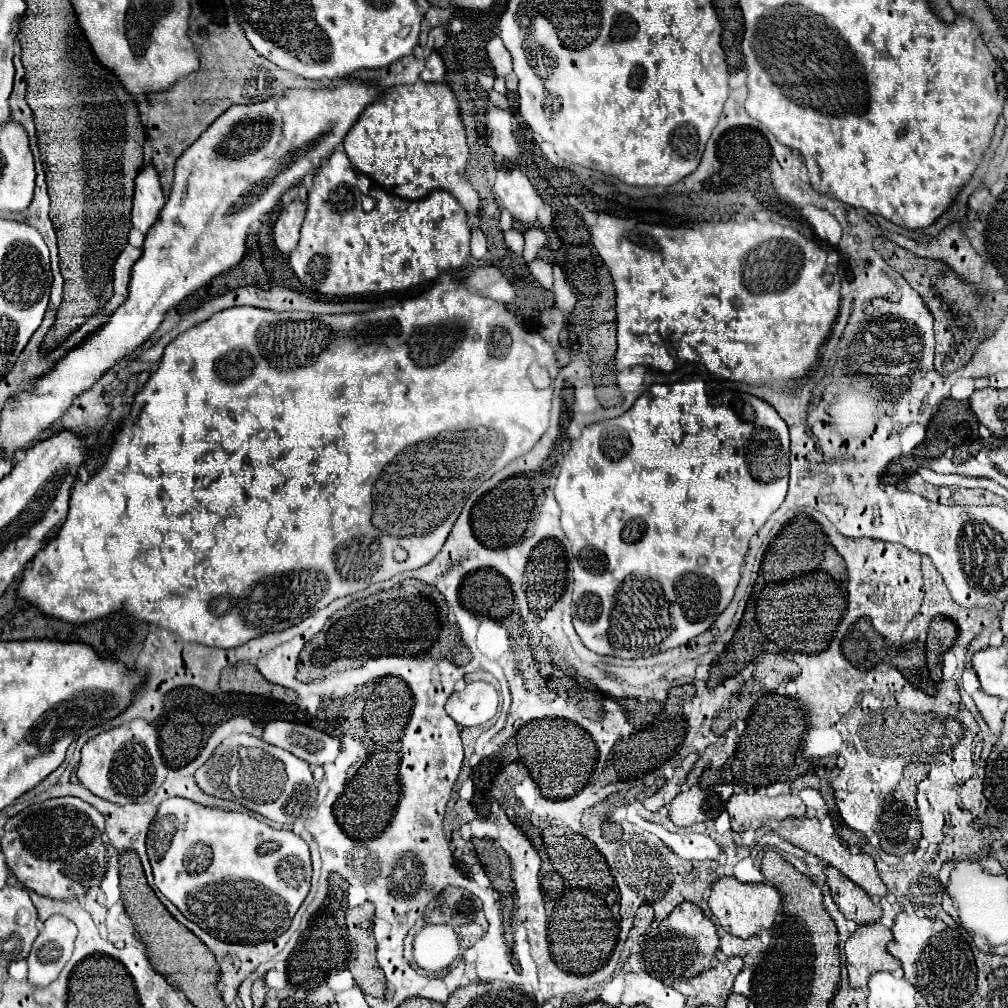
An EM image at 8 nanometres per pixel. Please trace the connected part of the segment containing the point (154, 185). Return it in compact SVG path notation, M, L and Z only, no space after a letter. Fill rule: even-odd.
M148 163L140 169L134 187L134 207L132 207L132 227L148 233L148 229L158 219L160 209L164 207L164 193L160 185L158 171Z

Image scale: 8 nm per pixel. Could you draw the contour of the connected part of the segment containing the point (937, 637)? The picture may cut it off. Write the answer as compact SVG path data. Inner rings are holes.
M934 619L928 629L928 639L926 639L926 659L928 659L928 669L930 677L934 681L942 679L942 655L952 647L958 639L958 629L950 619Z

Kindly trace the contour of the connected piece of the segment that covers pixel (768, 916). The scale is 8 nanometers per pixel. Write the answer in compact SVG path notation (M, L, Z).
M724 877L714 883L708 897L708 907L728 933L742 939L752 939L760 935L762 929L772 929L778 925L778 917L782 915L782 895L772 885L740 883L736 877Z

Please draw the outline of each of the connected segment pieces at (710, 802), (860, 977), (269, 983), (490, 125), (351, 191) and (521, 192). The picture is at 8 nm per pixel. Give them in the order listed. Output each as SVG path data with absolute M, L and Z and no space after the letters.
M714 785L708 789L690 787L668 803L668 817L678 827L712 821L726 809L726 803L732 793L732 785Z
M880 923L858 927L858 931L846 943L846 967L850 987L866 987L870 975L876 971L894 973L900 969L900 961L886 951L888 941L892 941L892 931Z
M270 970L267 972L264 978L265 984L269 988L282 989L286 987L288 983L288 975L284 971Z
M488 101L486 117L488 117L486 123L488 145L494 149L496 159L502 165L512 165L512 161L516 161L520 155L520 145L512 135L512 111L502 109Z
M334 151L318 169L318 173L314 175L314 185L308 191L308 211L306 211L306 219L302 223L302 231L300 231L300 243L298 247L290 253L288 263L292 267L292 271L296 273L296 277L300 279L300 283L316 293L328 295L328 297L354 297L354 295L368 295L368 293L390 293L390 291L406 291L410 287L416 287L420 283L426 281L434 281L440 273L444 271L460 271L464 267L466 257L470 255L470 227L468 227L468 217L464 207L448 193L448 191L432 191L428 197L420 199L420 201L404 201L388 191L384 191L382 187L378 187L372 179L368 179L366 175L362 175L360 171L356 171L352 167L352 163L348 161L344 151Z
M500 167L496 171L494 191L514 219L532 225L538 209L544 205L531 181L518 167Z

